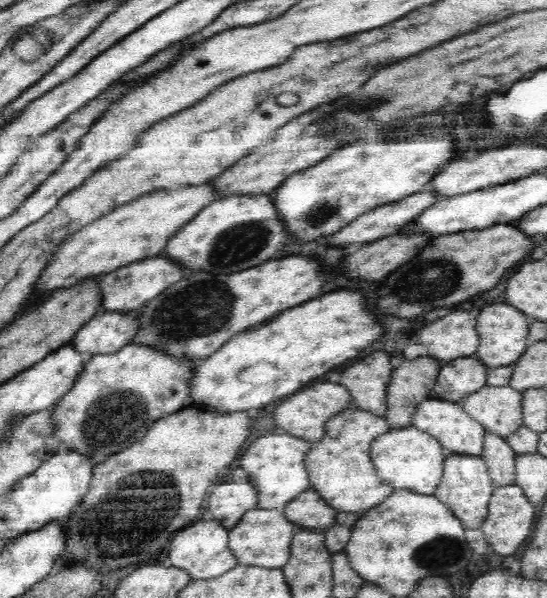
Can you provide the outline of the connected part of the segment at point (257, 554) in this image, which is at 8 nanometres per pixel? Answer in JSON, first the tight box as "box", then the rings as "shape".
{"box":[228,508,298,569],"shape":[[[253,508],[245,511],[237,526],[228,531],[229,549],[241,564],[281,569],[289,562],[291,538],[298,529],[287,519],[282,508]]]}

